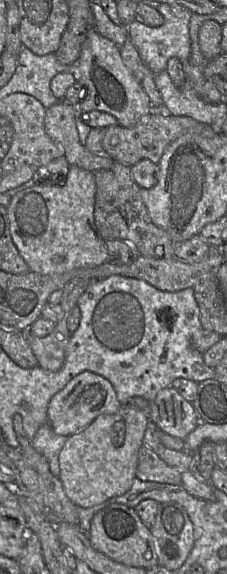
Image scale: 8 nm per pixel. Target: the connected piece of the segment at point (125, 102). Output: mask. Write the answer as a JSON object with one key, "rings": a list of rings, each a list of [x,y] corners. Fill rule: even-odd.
{"rings":[[[92,28],[87,31],[74,73],[76,81],[86,89],[84,100],[73,106],[77,112],[105,112],[114,116],[118,125],[125,128],[133,127],[151,112],[150,99],[141,82],[136,80],[124,64],[119,46]]]}

